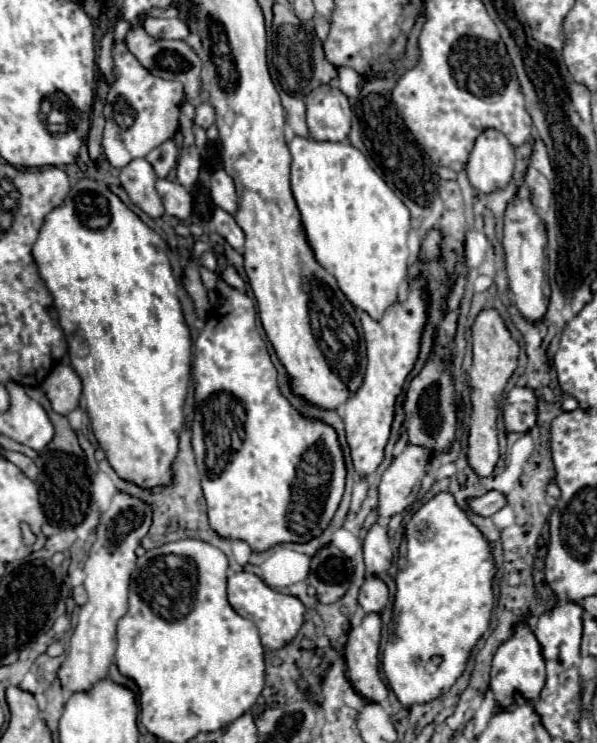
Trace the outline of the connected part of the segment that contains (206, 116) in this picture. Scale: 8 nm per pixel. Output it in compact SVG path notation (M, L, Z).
M199 103L199 105L195 107L193 123L195 123L197 127L209 129L209 127L215 123L215 109L213 109L209 103Z

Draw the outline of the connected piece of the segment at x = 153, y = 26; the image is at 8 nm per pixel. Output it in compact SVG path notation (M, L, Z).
M145 19L143 29L157 39L185 39L189 35L189 27L183 19Z

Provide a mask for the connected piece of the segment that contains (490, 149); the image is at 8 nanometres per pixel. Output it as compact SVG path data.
M485 129L469 155L467 175L471 185L481 193L503 189L513 175L515 147L497 129Z

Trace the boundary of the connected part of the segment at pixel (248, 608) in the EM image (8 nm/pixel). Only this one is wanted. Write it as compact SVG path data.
M241 571L241 573L233 573L227 579L227 599L229 605L233 607L235 613L239 613L245 619L251 619L261 635L261 643L265 649L277 651L281 647L285 647L289 641L293 641L293 637L297 635L297 631L303 625L303 613L305 607L297 597L291 595L283 595L277 593L273 589L269 589L257 575Z

